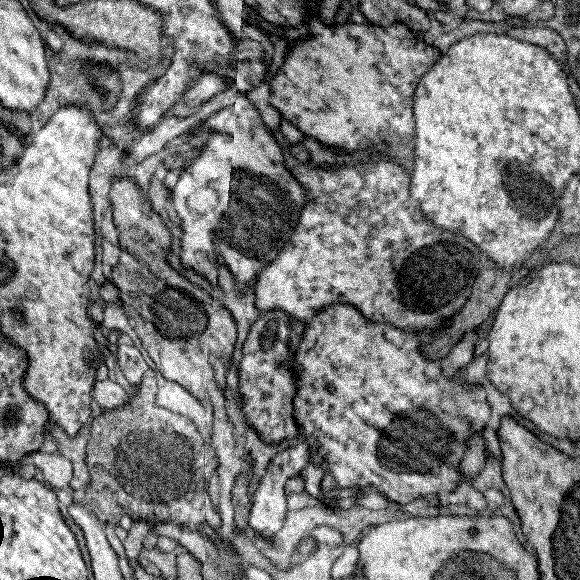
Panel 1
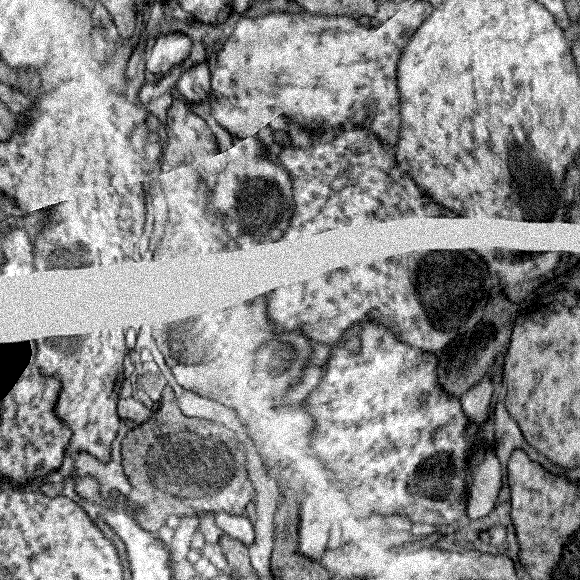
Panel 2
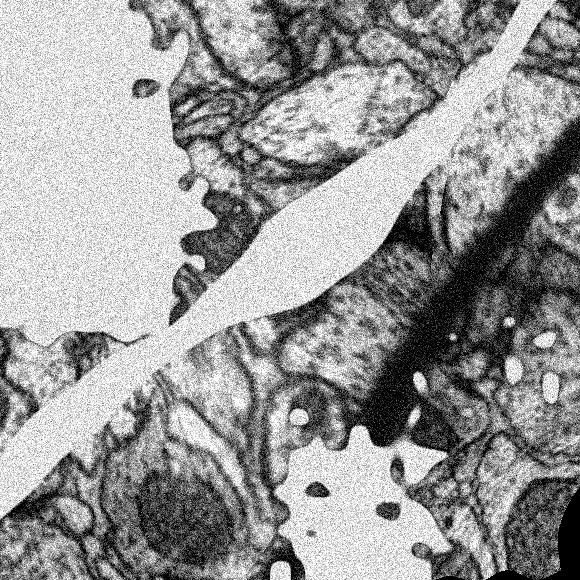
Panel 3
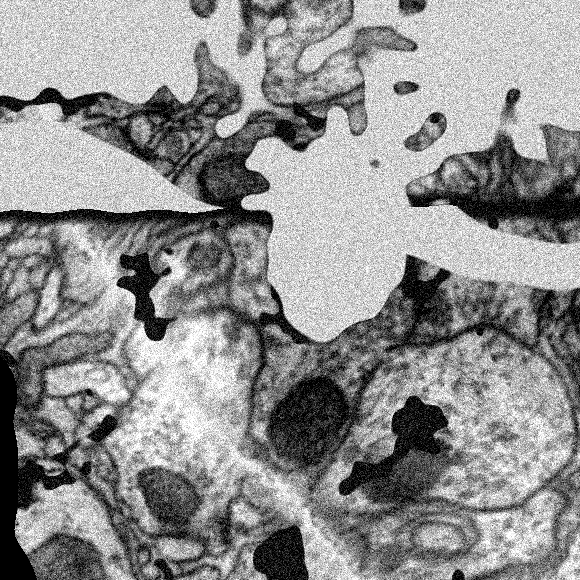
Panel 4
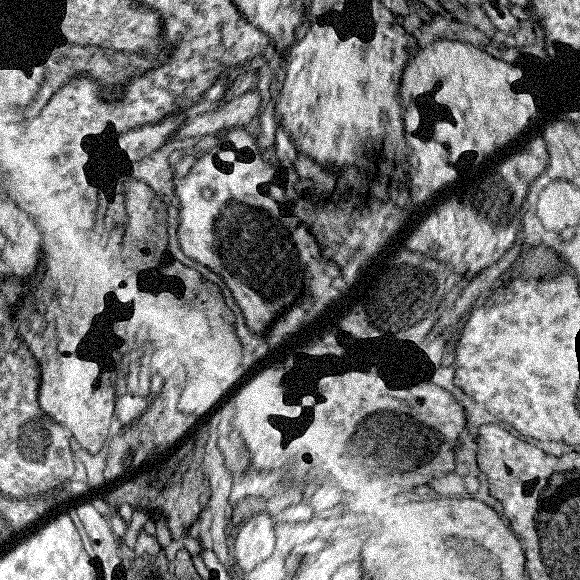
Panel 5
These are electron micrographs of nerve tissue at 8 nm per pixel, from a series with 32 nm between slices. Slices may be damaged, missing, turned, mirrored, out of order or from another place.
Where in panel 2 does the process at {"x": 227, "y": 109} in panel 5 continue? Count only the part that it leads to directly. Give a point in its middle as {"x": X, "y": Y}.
{"x": 195, "y": 85}

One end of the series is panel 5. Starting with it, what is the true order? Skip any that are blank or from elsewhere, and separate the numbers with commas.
5, 3, 1, 4, 2

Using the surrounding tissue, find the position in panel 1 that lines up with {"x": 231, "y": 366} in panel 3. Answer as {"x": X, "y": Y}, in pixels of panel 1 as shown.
{"x": 219, "y": 313}

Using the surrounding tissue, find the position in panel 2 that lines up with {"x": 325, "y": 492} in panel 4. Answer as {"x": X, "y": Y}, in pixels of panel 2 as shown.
{"x": 521, "y": 283}

